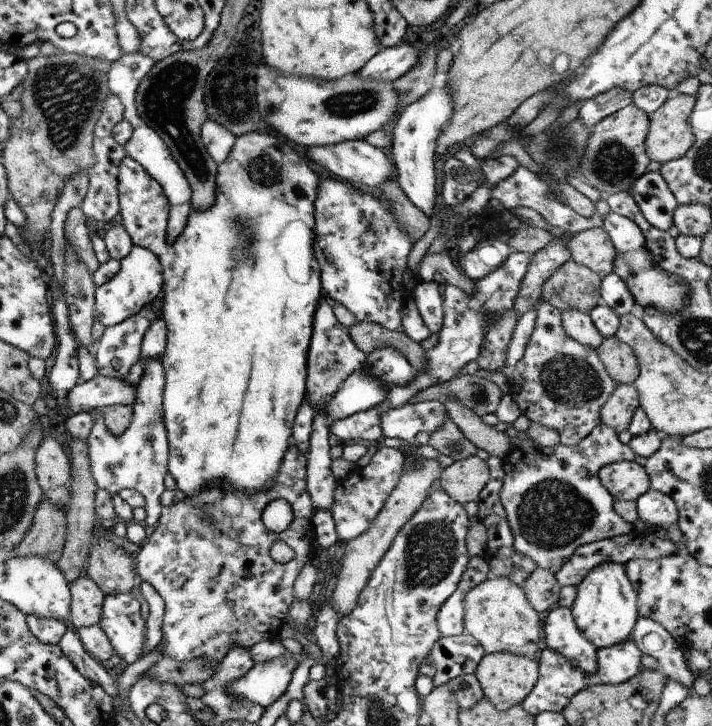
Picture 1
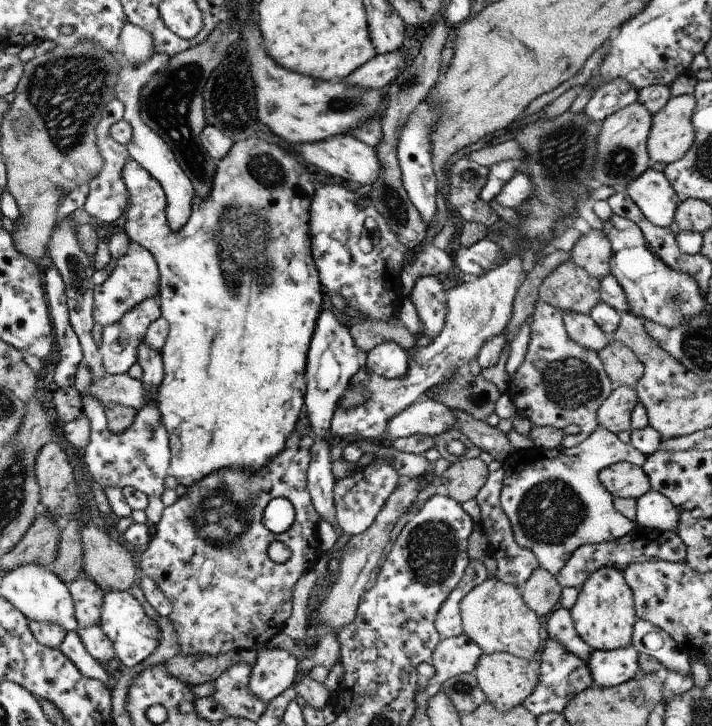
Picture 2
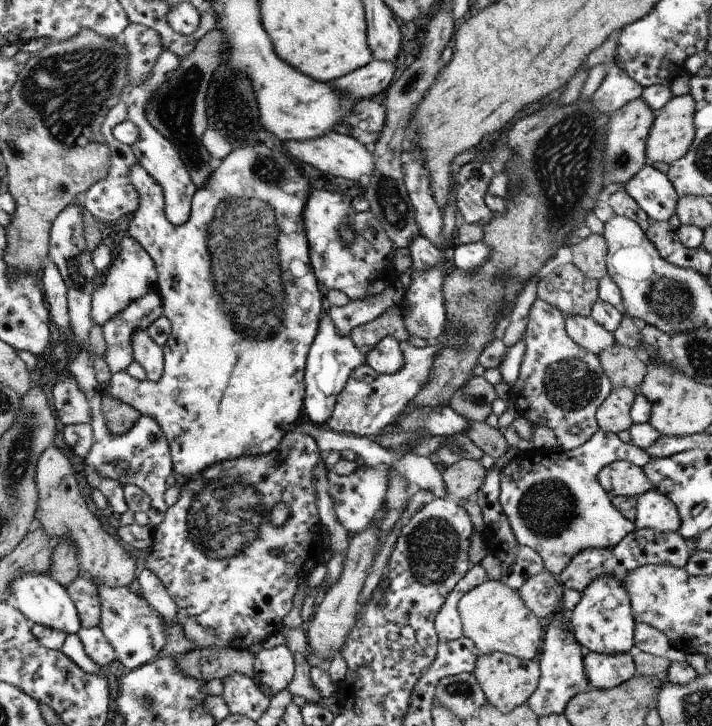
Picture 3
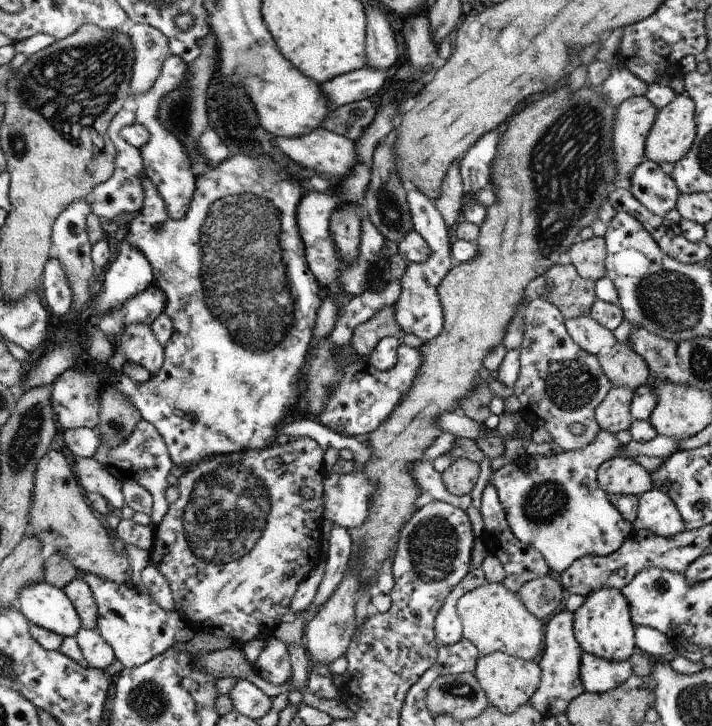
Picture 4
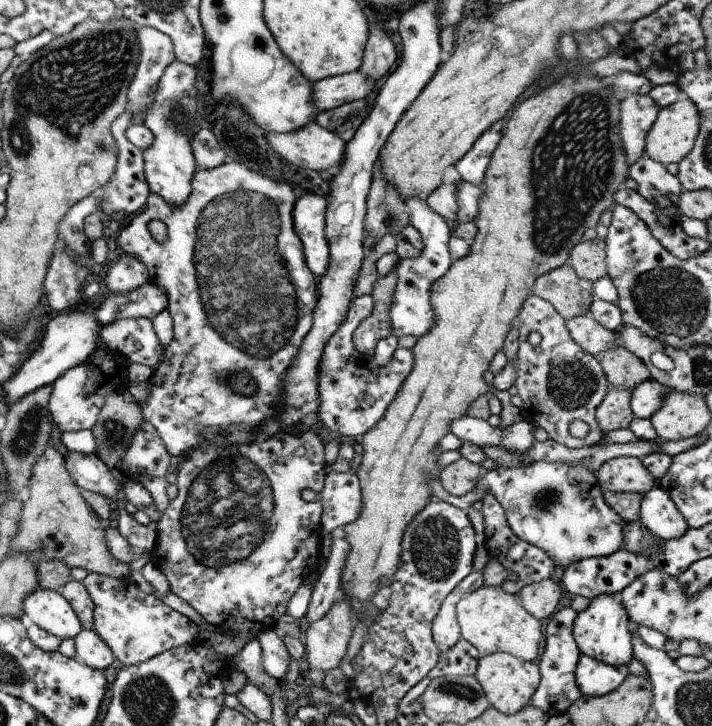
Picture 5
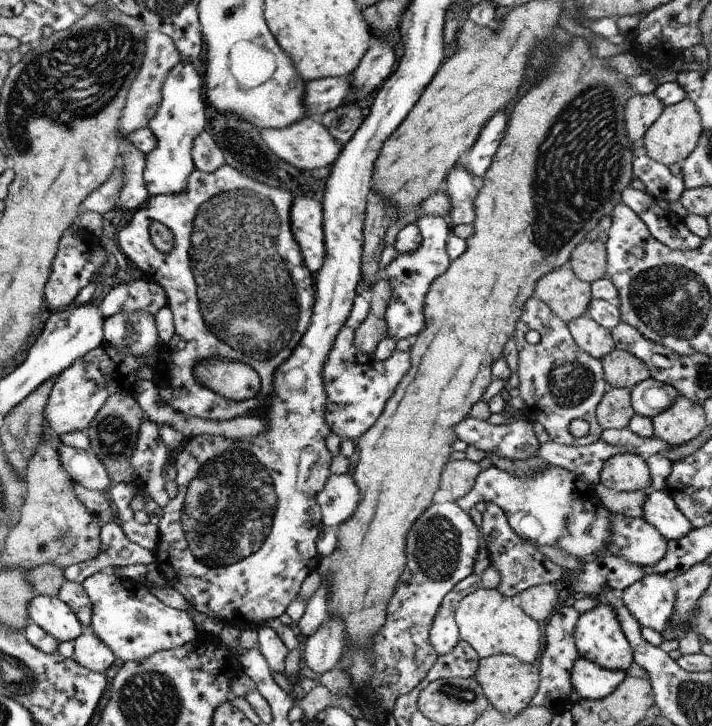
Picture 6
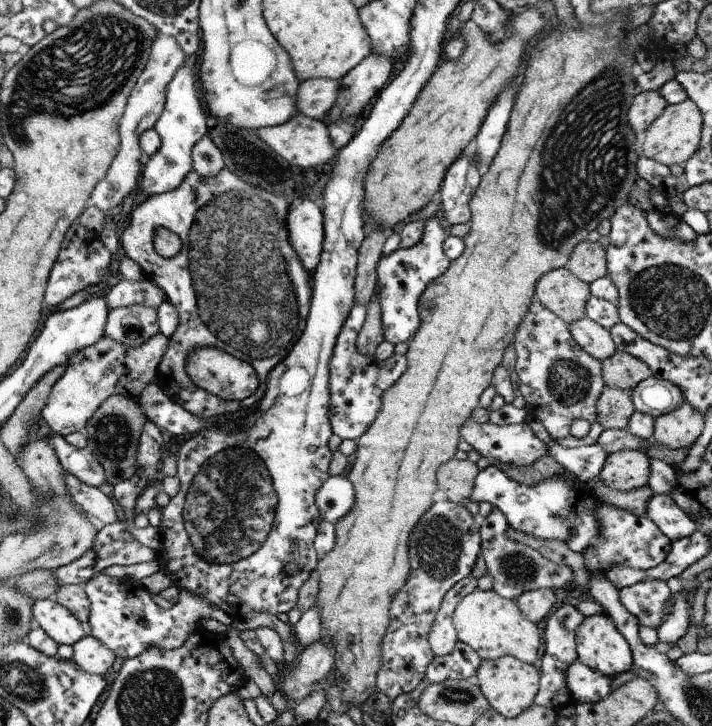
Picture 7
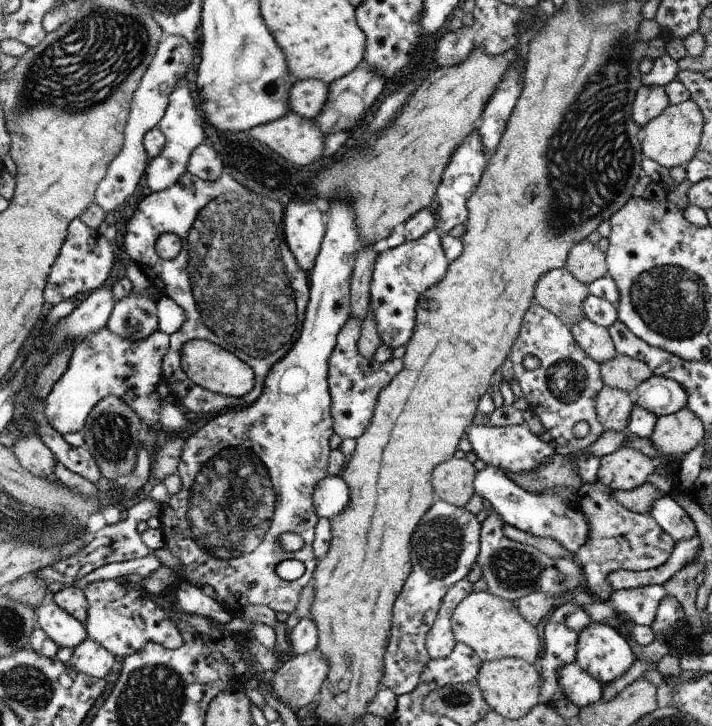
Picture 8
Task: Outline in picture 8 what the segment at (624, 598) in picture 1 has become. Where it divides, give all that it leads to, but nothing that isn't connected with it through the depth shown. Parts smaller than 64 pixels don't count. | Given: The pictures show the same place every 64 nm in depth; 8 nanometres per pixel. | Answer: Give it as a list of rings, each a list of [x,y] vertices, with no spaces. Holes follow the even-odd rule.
[[[591,621],[580,634],[578,634],[577,658],[578,664],[586,674],[596,678],[598,682],[606,685],[616,678],[625,674],[635,662],[635,656],[631,650],[629,642],[619,633],[616,628],[612,628],[606,622]]]

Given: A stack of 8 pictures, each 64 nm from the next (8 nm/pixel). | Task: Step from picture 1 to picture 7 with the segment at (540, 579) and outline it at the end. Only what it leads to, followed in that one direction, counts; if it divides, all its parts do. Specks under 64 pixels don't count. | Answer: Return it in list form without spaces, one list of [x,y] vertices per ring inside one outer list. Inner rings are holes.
[[[538,588],[521,594],[516,601],[521,613],[533,624],[538,625],[554,612],[552,607],[556,603],[556,596],[550,588]]]

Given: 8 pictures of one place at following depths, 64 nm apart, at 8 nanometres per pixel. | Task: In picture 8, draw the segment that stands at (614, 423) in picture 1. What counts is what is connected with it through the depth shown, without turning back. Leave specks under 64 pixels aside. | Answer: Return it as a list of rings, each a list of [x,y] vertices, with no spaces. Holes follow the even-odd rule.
[[[604,386],[596,398],[595,410],[604,431],[625,432],[634,406],[628,392]]]

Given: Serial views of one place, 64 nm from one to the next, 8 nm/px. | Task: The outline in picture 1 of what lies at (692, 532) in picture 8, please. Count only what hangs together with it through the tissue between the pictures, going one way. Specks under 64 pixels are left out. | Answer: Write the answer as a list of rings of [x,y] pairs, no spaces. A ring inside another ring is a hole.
[[[650,488],[635,503],[638,519],[644,525],[667,529],[678,520],[679,512],[673,498],[663,492]]]

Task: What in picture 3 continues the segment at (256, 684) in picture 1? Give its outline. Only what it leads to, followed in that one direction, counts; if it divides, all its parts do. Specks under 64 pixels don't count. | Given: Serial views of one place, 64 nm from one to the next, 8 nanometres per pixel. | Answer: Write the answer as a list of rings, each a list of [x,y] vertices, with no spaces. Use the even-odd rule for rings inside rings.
[[[286,644],[263,648],[255,654],[254,672],[257,686],[264,683],[276,694],[286,689],[295,675],[293,653]]]

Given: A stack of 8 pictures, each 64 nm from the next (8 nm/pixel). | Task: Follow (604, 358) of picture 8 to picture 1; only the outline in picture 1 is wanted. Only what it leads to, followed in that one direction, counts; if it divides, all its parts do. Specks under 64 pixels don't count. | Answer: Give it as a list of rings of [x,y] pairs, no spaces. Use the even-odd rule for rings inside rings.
[[[578,309],[562,310],[561,323],[566,334],[580,344],[597,349],[605,339],[603,334],[594,326],[591,316]]]

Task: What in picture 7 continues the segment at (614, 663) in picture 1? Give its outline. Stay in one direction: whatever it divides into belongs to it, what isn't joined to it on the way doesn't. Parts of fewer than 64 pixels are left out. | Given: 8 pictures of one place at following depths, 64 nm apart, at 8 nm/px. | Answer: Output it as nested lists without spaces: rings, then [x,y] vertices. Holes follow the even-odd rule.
[[[576,660],[565,673],[566,685],[577,703],[594,703],[611,694],[614,677],[606,677]]]

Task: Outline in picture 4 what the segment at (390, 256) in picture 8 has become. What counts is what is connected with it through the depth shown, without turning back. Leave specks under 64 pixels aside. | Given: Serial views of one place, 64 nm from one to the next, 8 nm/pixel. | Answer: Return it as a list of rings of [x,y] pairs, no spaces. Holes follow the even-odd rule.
[[[407,185],[407,203],[411,214],[413,229],[422,236],[431,253],[424,262],[408,262],[399,278],[401,293],[393,304],[394,318],[404,334],[416,334],[420,340],[429,341],[441,333],[443,329],[443,312],[438,298],[437,286],[451,268],[458,262],[451,253],[451,243],[448,238],[448,227],[431,198],[422,194],[415,187]]]

